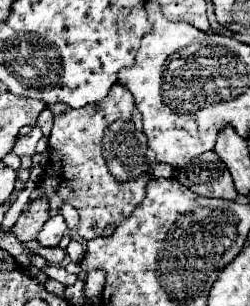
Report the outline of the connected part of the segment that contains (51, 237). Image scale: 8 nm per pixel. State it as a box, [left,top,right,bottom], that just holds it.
[37,215,67,247]

